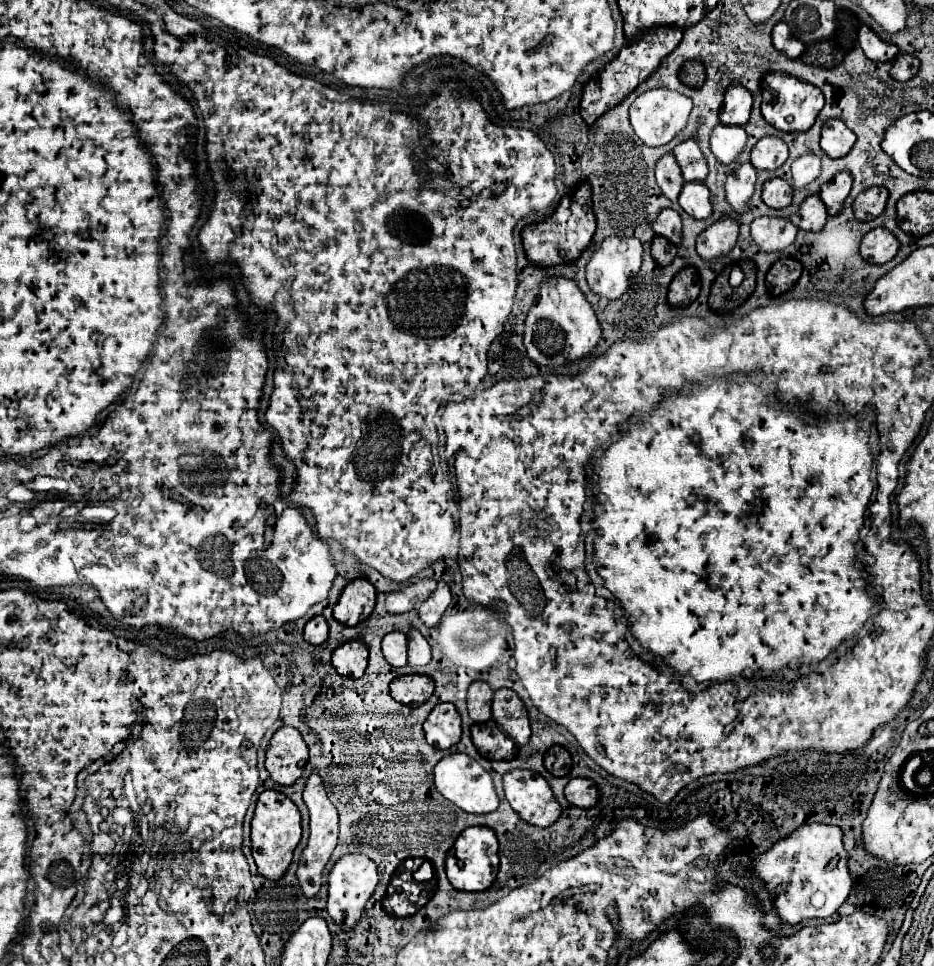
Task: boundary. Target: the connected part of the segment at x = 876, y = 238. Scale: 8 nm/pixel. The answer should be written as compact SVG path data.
M874 228L864 236L860 254L870 264L884 264L896 256L898 248L900 248L900 242L890 230Z

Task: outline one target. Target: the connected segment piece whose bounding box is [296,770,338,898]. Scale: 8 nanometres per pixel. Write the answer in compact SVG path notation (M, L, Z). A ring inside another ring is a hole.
M316 770L306 780L304 802L306 802L308 810L310 810L310 838L308 838L306 848L302 850L300 864L298 864L298 870L296 870L296 878L298 878L298 882L300 882L300 886L302 886L304 894L306 894L306 898L312 898L320 890L322 870L324 870L324 866L326 866L332 850L336 848L336 840L338 840L338 812L336 812L334 804L328 800L326 790L324 790L324 782L318 776Z

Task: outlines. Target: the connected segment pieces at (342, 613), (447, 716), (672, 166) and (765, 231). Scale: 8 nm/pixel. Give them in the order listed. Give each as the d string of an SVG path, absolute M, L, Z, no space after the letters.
M358 578L352 580L340 594L340 600L334 606L334 618L346 626L356 626L366 620L376 604L376 590L370 580Z
M438 704L424 722L424 732L428 744L436 748L450 748L460 742L462 724L460 714L456 712L454 704Z
M664 154L658 162L656 162L656 182L662 188L664 196L670 200L676 200L682 186L684 186L684 178L678 170L678 162L672 154Z
M776 216L756 218L750 228L754 242L766 252L774 252L790 246L798 232L798 228L788 218L776 218Z

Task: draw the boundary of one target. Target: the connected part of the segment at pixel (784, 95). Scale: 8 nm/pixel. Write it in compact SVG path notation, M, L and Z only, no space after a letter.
M764 74L762 76L762 116L778 130L782 132L802 132L808 130L818 112L824 106L824 96L820 92L820 88L816 88L810 82L804 82L796 76L790 74Z

